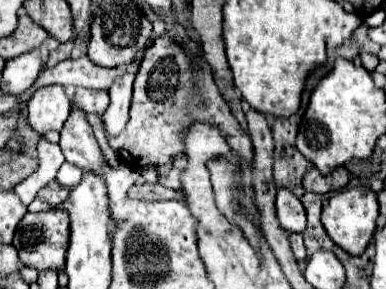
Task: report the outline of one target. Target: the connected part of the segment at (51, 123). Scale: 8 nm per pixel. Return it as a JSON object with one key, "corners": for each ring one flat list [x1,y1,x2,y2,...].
{"corners":[[43,86,35,90,27,104,27,120,31,128,39,134,47,130,61,130,69,118,71,100,65,92,65,86]]}

